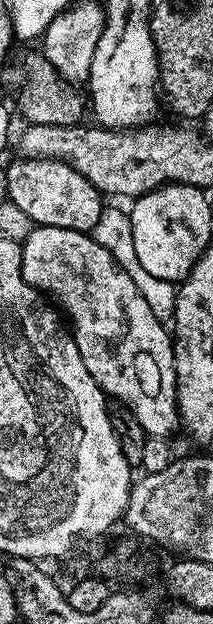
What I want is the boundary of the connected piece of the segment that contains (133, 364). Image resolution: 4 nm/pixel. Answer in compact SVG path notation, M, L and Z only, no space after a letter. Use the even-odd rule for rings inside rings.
M33 226L28 236L22 242L20 249L22 257L22 277L27 283L36 288L37 291L45 296L51 297L57 304L58 302L64 306L63 314L68 314L67 322L70 324L70 334L76 340L78 345L78 353L82 357L82 361L86 365L86 369L90 373L90 377L94 377L94 381L99 385L105 396L111 397L115 402L124 404L138 417L138 421L142 425L145 436L148 437L168 437L175 427L181 426L180 411L176 402L176 375L175 375L175 353L173 351L173 336L170 334L169 328L158 321L158 317L154 317L154 313L150 313L150 305L146 305L146 297L142 297L142 293L138 293L138 285L134 285L134 281L130 277L130 273L126 273L126 269L122 269L122 265L118 265L118 261L106 250L102 245L98 245L98 241L92 239L91 234L75 231L69 227L42 227Z

